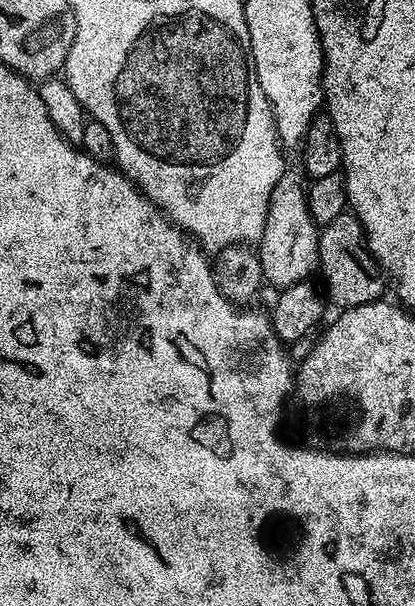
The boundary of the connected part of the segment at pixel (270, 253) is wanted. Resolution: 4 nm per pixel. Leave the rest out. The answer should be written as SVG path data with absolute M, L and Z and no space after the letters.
M284 171L277 182L269 202L265 230L259 235L257 241L263 279L268 285L272 284L275 290L288 288L297 282L311 278L311 275L316 275L319 267L320 229L307 209L307 188L304 177L298 171L296 172Z

